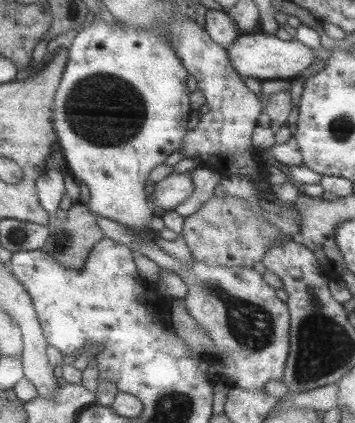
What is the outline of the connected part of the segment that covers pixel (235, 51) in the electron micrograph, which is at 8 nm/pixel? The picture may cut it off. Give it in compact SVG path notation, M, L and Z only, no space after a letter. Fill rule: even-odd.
M249 33L237 36L227 48L230 64L241 79L254 77L263 80L287 80L299 76L315 59L315 50L295 39L283 41L275 34Z

